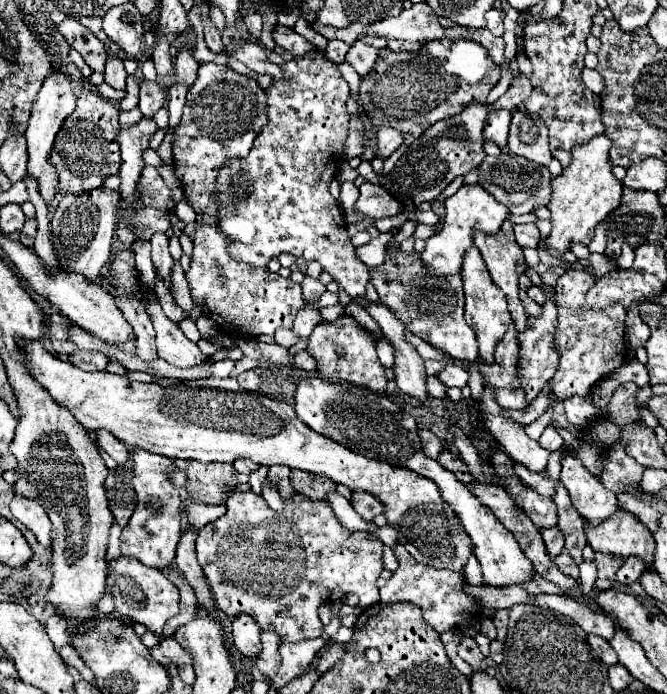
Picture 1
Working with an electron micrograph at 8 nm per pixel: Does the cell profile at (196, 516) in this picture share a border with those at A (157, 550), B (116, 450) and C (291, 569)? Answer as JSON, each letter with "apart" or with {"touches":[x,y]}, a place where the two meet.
{"A":{"touches":[182,504]},"B":"apart","C":{"touches":[216,518]}}

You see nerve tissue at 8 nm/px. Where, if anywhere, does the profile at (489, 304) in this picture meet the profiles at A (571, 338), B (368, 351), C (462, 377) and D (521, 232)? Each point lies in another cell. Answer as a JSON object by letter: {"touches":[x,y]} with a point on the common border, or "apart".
{"A":"apart","B":"apart","C":"apart","D":"apart"}

